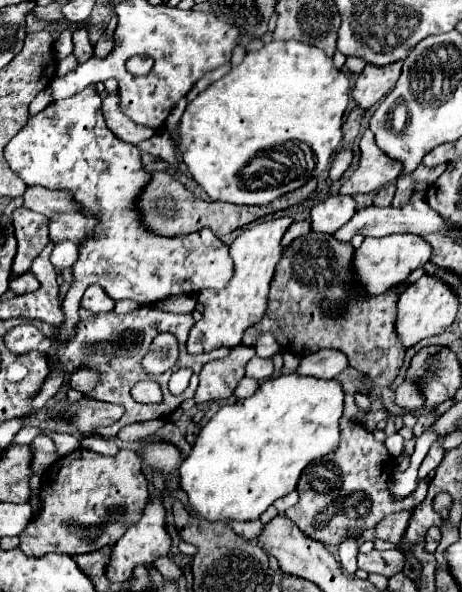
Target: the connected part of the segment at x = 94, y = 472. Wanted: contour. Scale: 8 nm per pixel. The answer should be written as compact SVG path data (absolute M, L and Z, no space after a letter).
M77 448L75 452L59 458L43 474L39 496L43 502L41 514L33 516L29 526L21 532L19 548L27 556L43 556L49 552L75 556L95 552L107 544L115 544L129 526L137 524L149 498L149 482L141 472L141 458L133 450L119 450L115 456L103 456L93 450Z

